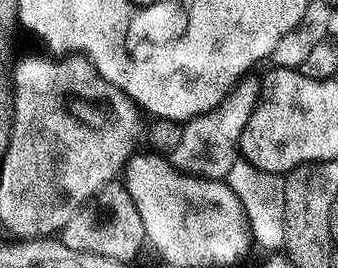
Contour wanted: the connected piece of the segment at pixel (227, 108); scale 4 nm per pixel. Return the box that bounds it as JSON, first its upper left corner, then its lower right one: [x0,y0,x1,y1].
[169,76,263,181]

